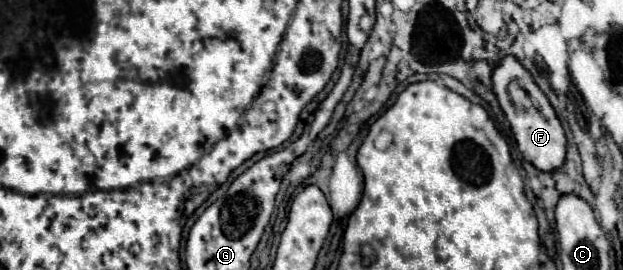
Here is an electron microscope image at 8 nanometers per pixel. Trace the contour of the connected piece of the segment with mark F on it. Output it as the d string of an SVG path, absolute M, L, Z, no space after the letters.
M506 56L494 70L492 82L494 82L494 94L498 96L500 106L512 126L522 156L542 172L554 172L562 168L566 158L566 134L554 108L550 106L544 92L536 86L530 72L516 58Z

